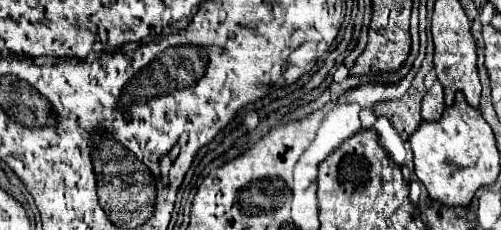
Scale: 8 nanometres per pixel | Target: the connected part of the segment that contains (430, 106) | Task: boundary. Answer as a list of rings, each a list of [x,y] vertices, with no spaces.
[[[436,81],[434,87],[428,89],[422,99],[422,119],[440,121],[442,111],[444,111],[444,93],[442,93],[442,85]]]

